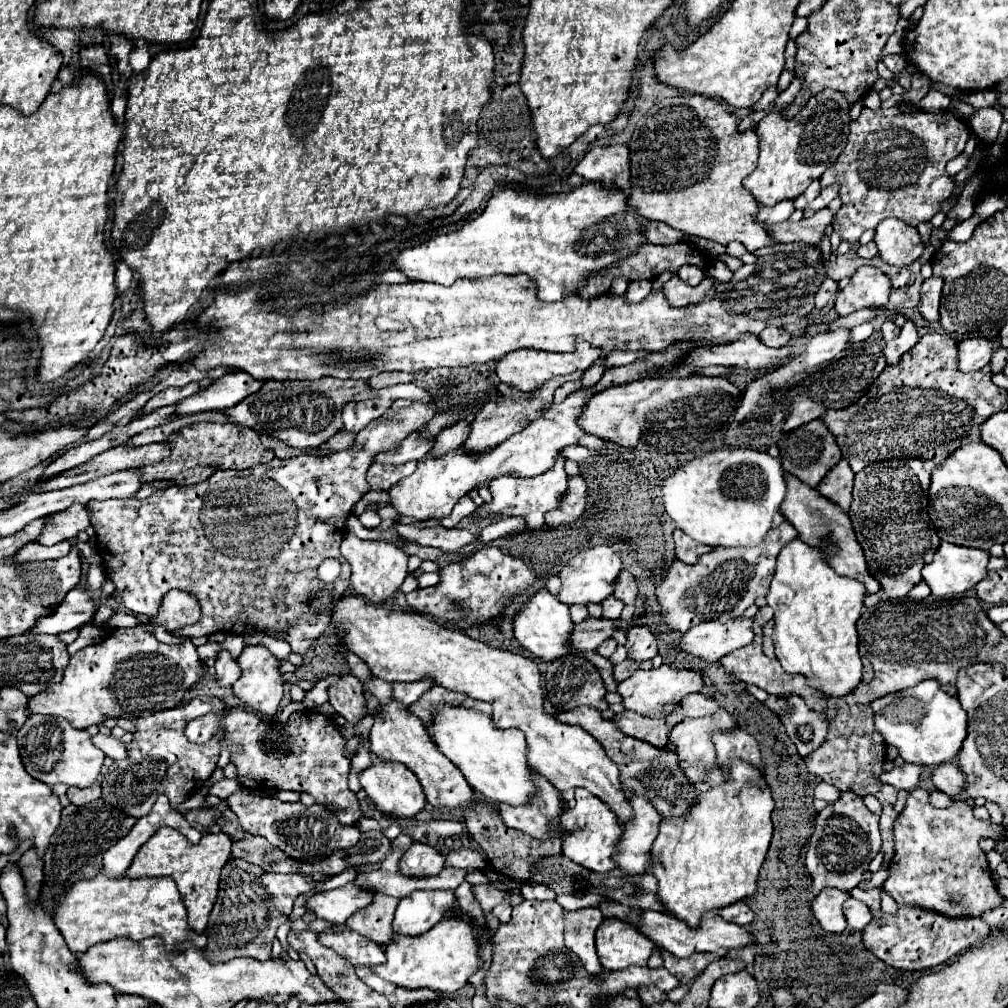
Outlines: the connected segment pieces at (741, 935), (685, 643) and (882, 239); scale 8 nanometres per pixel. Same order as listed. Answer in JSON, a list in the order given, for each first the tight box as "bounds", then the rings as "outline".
[{"bounds":[637,910,753,958],"outline":[[[641,910],[641,920],[637,924],[639,924],[641,932],[645,936],[649,936],[657,948],[665,948],[667,952],[671,952],[679,958],[687,958],[695,952],[713,952],[717,956],[725,956],[731,950],[737,950],[737,948],[743,948],[743,946],[751,944],[751,940],[753,940],[753,936],[743,926],[725,922],[723,918],[719,918],[719,914],[715,910],[703,914],[699,926],[693,928],[693,930],[691,930],[691,926],[687,926],[687,922],[683,922],[679,918],[673,918],[671,914],[653,912],[653,910]]]},{"bounds":[679,618,753,662],"outline":[[[735,618],[727,624],[701,622],[679,640],[679,650],[693,654],[705,662],[717,662],[729,652],[747,646],[753,640],[751,620]]]},{"bounds":[875,218,923,268],"outline":[[[887,218],[875,228],[877,256],[897,268],[909,266],[923,254],[923,242],[917,228],[895,218]]]}]

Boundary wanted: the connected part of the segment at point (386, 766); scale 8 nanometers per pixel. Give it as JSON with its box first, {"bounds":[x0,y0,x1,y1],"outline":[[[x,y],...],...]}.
{"bounds":[359,762,425,818],"outline":[[[377,762],[365,768],[359,774],[359,782],[367,796],[377,804],[377,810],[385,816],[401,816],[401,818],[415,818],[425,806],[425,794],[419,786],[417,776],[403,766],[401,762]]]}

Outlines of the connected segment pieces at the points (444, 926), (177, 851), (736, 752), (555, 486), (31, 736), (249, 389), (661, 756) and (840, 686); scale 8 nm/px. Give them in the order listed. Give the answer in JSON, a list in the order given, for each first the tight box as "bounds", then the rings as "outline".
[{"bounds":[373,916,483,994],"outline":[[[455,916],[443,918],[427,934],[421,934],[419,938],[395,936],[385,948],[385,956],[385,964],[373,966],[373,972],[383,980],[407,990],[429,988],[443,994],[451,994],[463,988],[469,976],[475,974],[483,964],[479,958],[479,944],[471,924]]]},{"bounds":[127,828,231,934],"outline":[[[171,828],[157,830],[145,846],[137,852],[131,866],[127,868],[127,876],[131,878],[143,878],[143,876],[171,876],[177,882],[177,888],[181,892],[181,898],[187,908],[187,926],[189,930],[201,934],[207,926],[209,912],[217,898],[219,888],[219,874],[221,868],[227,864],[231,856],[231,840],[227,834],[209,832],[201,838],[199,844],[191,844],[183,834]]]},{"bounds":[711,728,761,768],"outline":[[[733,728],[727,732],[715,732],[711,736],[715,750],[717,750],[717,762],[721,766],[729,766],[733,758],[739,758],[743,762],[753,764],[755,768],[761,768],[761,754],[759,744],[753,736],[749,736],[743,728]]]},{"bounds":[473,456,567,528],"outline":[[[557,456],[553,468],[549,468],[545,474],[533,476],[533,478],[511,478],[511,476],[503,476],[503,478],[495,478],[489,482],[489,490],[491,490],[491,502],[481,504],[475,512],[473,518],[477,514],[477,520],[483,518],[497,518],[497,516],[521,516],[525,518],[529,528],[539,528],[545,524],[543,516],[545,512],[553,510],[559,504],[559,498],[563,496],[563,490],[567,490],[567,476],[563,470],[563,462],[565,458]]]},{"bounds":[17,714,105,788],"outline":[[[39,714],[29,716],[17,734],[17,742],[19,742],[21,760],[25,764],[25,770],[49,786],[61,782],[67,786],[87,788],[99,776],[99,770],[105,760],[105,754],[93,746],[89,732],[75,730],[63,718],[47,718]]]},{"bounds":[177,370,265,416],"outline":[[[231,370],[223,378],[215,380],[207,390],[199,390],[191,398],[177,404],[177,416],[189,416],[205,410],[227,410],[249,394],[255,394],[265,380],[255,380],[251,374],[241,370]]]},{"bounds":[555,706,697,818],"outline":[[[577,706],[575,710],[567,710],[567,712],[557,712],[555,718],[559,722],[565,724],[577,724],[583,730],[587,730],[593,738],[597,738],[599,744],[603,744],[607,756],[617,764],[619,768],[619,778],[621,778],[621,788],[625,792],[627,798],[635,796],[635,794],[643,794],[649,802],[655,804],[655,808],[659,810],[659,814],[663,818],[677,818],[683,816],[691,802],[697,798],[695,788],[687,782],[683,770],[679,770],[679,762],[675,758],[675,752],[669,750],[659,750],[643,740],[625,736],[613,720],[605,720],[601,716],[599,710],[591,708],[591,706]]]},{"bounds":[767,540,865,698],"outline":[[[801,540],[787,544],[777,558],[777,572],[767,594],[767,604],[773,608],[773,644],[783,670],[791,674],[803,674],[811,688],[831,698],[843,698],[857,688],[863,676],[863,662],[857,650],[859,638],[855,624],[861,616],[865,586],[861,586],[861,582],[853,578],[839,576],[825,560],[825,556],[829,554],[835,554],[835,548],[831,544],[823,548],[811,548]]]}]

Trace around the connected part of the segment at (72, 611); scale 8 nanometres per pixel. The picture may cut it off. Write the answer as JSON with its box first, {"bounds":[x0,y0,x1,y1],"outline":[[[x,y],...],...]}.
{"bounds":[31,588,97,634],"outline":[[[73,588],[61,602],[59,610],[55,610],[55,614],[49,614],[39,624],[35,624],[35,630],[31,632],[33,634],[39,634],[39,632],[41,634],[61,634],[73,628],[81,628],[93,620],[95,610],[97,606],[91,594],[83,588]]]}

